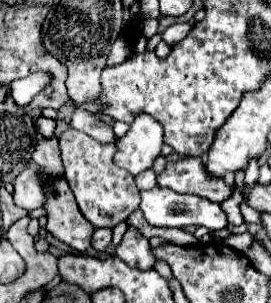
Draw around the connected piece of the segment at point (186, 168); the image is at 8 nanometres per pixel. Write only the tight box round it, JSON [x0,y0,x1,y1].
[157,158,235,204]

